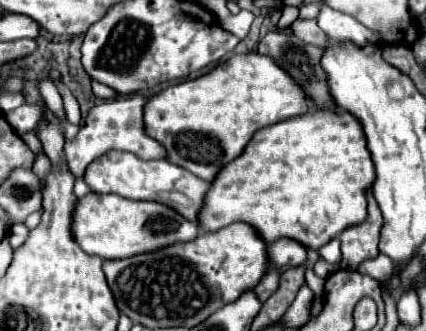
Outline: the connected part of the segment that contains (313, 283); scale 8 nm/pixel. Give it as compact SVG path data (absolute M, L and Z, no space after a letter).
M306 270L306 284L308 284L308 288L314 292L314 298L320 300L322 294L324 294L324 280L318 278L312 270Z

